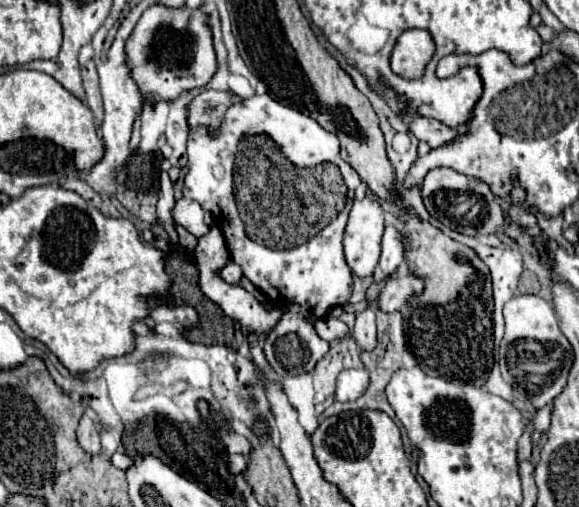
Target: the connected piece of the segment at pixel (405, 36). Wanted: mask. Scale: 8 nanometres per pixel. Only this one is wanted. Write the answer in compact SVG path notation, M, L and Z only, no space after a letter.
M404 31L392 51L392 71L406 79L420 77L432 55L434 41L430 39L430 35L426 35L426 31Z

